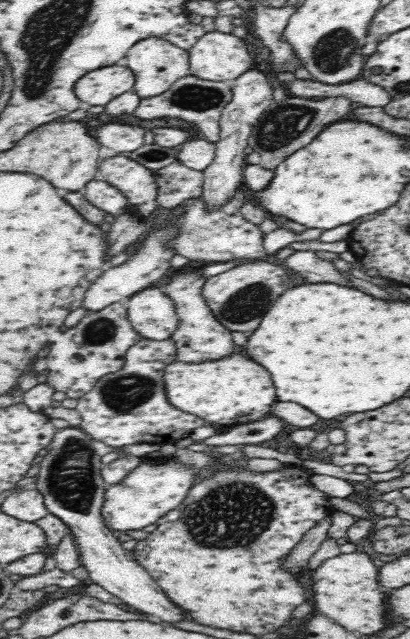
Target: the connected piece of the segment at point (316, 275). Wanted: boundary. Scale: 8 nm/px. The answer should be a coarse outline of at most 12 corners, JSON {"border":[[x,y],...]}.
{"border":[[292,251],[287,268],[308,284],[352,286],[330,261],[313,251]]}

